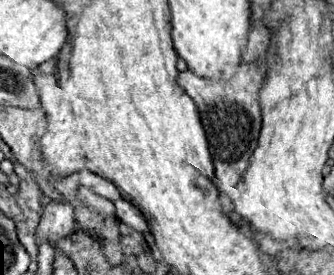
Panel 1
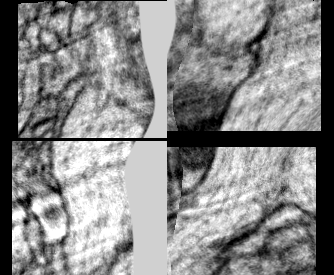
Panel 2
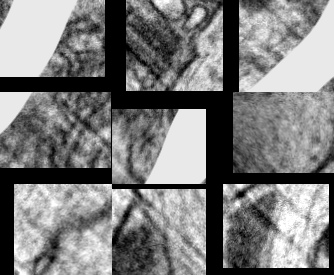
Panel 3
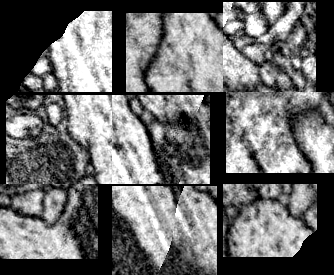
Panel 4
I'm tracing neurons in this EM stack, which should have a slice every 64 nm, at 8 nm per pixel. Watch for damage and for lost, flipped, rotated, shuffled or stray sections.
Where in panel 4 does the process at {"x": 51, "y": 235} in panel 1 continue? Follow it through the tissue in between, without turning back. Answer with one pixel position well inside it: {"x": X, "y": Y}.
{"x": 29, "y": 203}

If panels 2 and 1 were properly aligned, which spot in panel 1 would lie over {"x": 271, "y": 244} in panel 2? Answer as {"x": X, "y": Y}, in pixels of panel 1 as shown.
{"x": 110, "y": 211}

